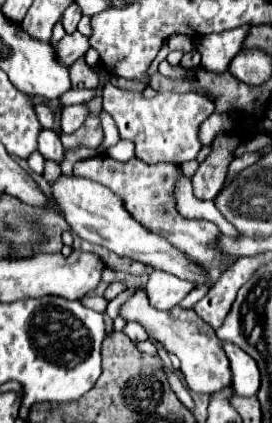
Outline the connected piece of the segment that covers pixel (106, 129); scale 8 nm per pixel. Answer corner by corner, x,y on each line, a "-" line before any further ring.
105,111
99,113
99,119
101,119
103,129
103,143
101,143
101,147
97,147
97,153
105,153
109,147
113,147
119,141
119,131
117,131
115,123
111,121
111,115

